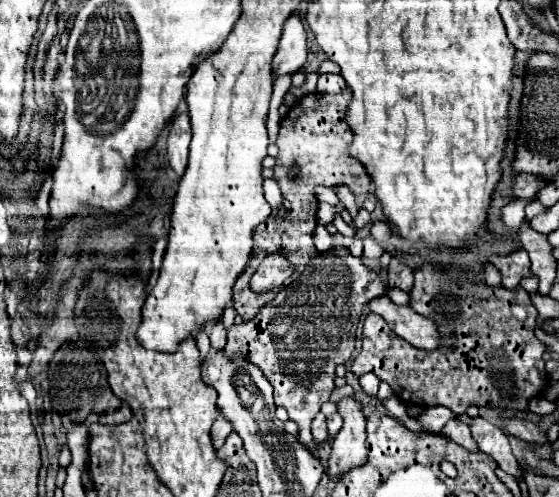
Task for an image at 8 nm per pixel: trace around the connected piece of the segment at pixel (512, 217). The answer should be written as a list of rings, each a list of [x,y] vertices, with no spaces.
[[[534,195],[532,199],[518,199],[518,201],[510,203],[510,205],[506,205],[506,207],[502,209],[502,219],[504,219],[504,223],[506,223],[508,227],[520,227],[520,223],[526,219],[524,207],[526,207],[530,201],[536,201],[536,199],[538,199],[538,197]]]

